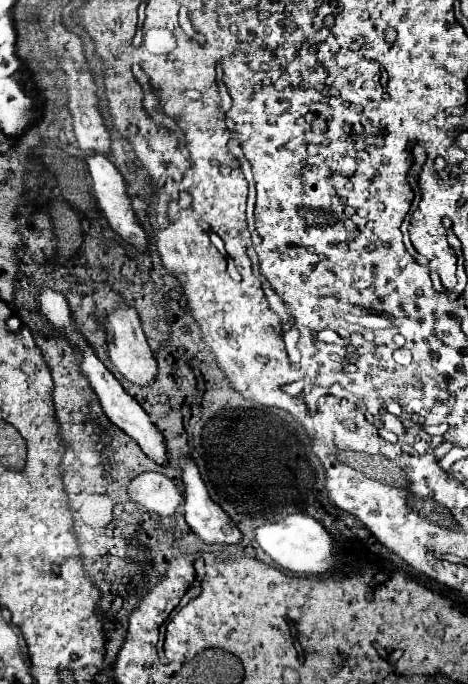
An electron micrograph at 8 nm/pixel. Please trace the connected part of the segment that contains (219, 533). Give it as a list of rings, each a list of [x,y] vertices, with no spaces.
[[[183,454],[179,458],[179,466],[181,466],[181,480],[183,480],[183,486],[185,486],[183,512],[185,512],[185,522],[189,524],[189,528],[207,544],[237,544],[241,540],[241,532],[231,522],[231,518],[227,518],[227,514],[219,508],[219,504],[215,504],[209,498],[207,488],[205,488],[203,480],[201,480],[201,474],[197,470],[195,460],[189,454]]]

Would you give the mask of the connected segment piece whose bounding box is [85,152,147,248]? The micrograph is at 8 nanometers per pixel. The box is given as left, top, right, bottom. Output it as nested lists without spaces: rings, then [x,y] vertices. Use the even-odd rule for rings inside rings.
[[[87,154],[85,156],[85,164],[89,168],[89,174],[91,174],[91,196],[95,198],[95,204],[101,212],[101,216],[109,222],[109,226],[127,242],[131,242],[133,246],[137,248],[147,248],[147,238],[145,238],[145,232],[143,228],[139,226],[135,214],[133,214],[133,208],[131,208],[131,200],[129,196],[125,194],[125,180],[123,176],[119,174],[119,170],[103,156],[103,154]]]

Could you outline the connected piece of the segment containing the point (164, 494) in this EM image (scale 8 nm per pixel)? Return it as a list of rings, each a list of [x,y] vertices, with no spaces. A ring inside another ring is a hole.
[[[145,472],[133,478],[127,486],[127,494],[133,504],[157,516],[171,516],[183,502],[183,494],[173,480],[157,472]]]

